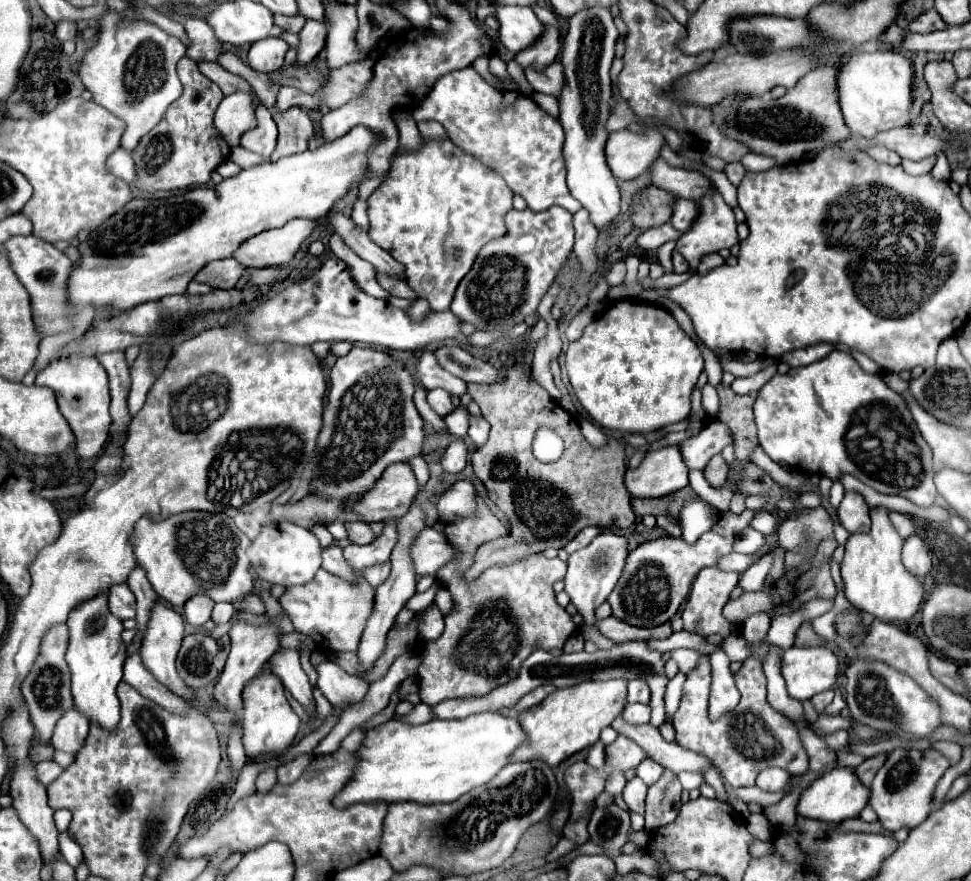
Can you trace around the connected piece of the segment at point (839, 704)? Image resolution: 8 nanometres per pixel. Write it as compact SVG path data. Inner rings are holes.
M836 687L834 688L835 691L835 699L833 699L833 703L821 713L821 715L837 715L843 707L845 707L845 699L841 697L841 691L837 689Z

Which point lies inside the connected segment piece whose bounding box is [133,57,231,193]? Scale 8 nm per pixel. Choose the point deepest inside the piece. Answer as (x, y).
(183, 150)

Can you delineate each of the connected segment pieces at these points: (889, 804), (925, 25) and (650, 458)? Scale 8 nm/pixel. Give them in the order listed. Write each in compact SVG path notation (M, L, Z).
M893 749L887 753L887 763L877 771L873 783L871 783L871 795L869 795L869 807L877 813L879 823L885 831L895 833L897 829L915 829L919 823L927 819L931 813L931 795L935 789L935 783L943 777L943 773L949 767L949 759L935 751L915 751L915 749Z
M935 9L921 13L915 21L909 23L909 29L915 31L915 33L933 33L933 31L939 31L939 29L945 29L945 27L947 27L947 23L943 23L941 15Z
M673 445L647 453L637 469L629 469L625 473L625 487L633 499L665 497L689 485L687 473L689 469L683 463L679 449Z

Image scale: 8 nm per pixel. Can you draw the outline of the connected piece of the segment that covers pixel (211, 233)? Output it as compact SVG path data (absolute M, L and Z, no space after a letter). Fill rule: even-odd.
M355 125L347 135L323 143L315 151L283 157L275 163L267 161L251 169L243 169L237 177L223 179L217 187L197 187L185 195L167 199L133 199L121 211L111 215L97 227L89 241L79 245L81 263L69 275L69 299L77 307L93 303L95 307L113 305L121 311L139 303L159 301L167 295L185 293L197 271L215 259L231 257L233 251L249 237L283 227L291 219L319 219L327 215L333 203L343 197L351 185L357 185L365 175L367 149L377 135L363 125Z

